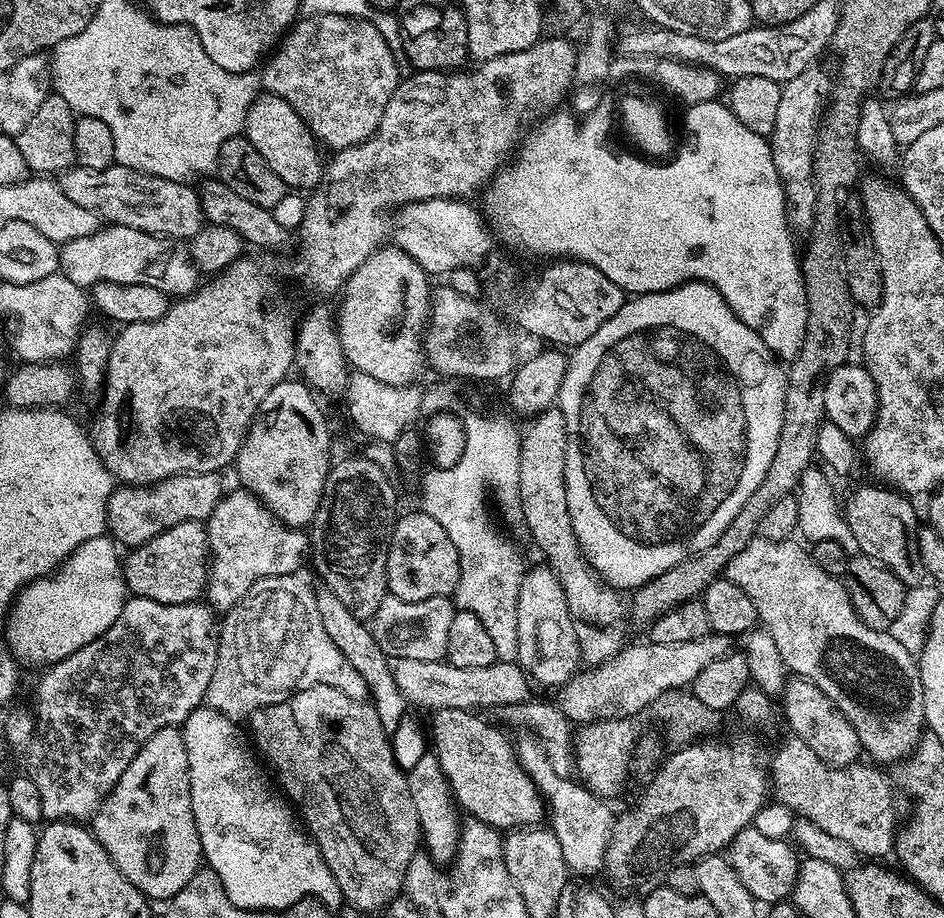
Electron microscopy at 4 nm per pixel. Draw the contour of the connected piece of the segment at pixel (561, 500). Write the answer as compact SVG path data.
M559 406L547 408L527 421L528 429L523 429L520 438L520 461L518 462L518 486L520 487L520 515L523 527L528 527L532 540L548 555L547 565L555 572L566 598L566 606L570 610L570 618L574 626L576 641L580 647L583 663L588 666L605 664L626 647L628 636L629 605L626 596L619 588L605 584L591 564L588 557L580 550L580 543L574 534L574 526L570 522L570 506L566 506L566 418Z

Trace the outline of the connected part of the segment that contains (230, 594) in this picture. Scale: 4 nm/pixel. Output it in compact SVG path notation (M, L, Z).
M236 486L233 492L231 489L222 497L208 516L206 527L210 567L206 600L217 608L217 613L223 614L237 604L248 593L250 586L254 586L254 582L263 576L291 576L301 571L300 559L303 556L305 559L309 551L309 537L301 529L281 524L271 514L265 515L265 520L254 521L251 528L248 520L254 519L256 511L261 511L261 508L253 492Z

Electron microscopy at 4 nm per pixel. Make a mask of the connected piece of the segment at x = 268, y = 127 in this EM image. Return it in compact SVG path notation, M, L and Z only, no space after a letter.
M265 91L257 96L246 114L242 134L248 139L250 146L254 146L254 150L258 150L262 158L266 158L270 170L274 170L274 174L278 174L278 178L282 178L282 182L290 190L312 190L325 179L326 160L325 157L320 157L322 148L316 135L308 129L294 106L274 93Z

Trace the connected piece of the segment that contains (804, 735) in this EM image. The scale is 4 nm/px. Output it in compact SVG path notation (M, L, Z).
M799 678L789 679L784 686L783 700L784 716L792 727L791 735L806 742L806 746L810 746L810 750L814 750L814 754L818 754L822 762L835 768L846 768L861 759L860 739L854 726L850 726L848 719L836 709L830 698L826 698L826 694L822 694L822 690L818 690L818 686L814 686L814 682Z

